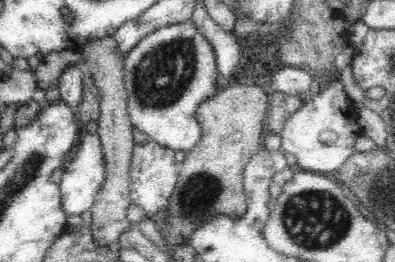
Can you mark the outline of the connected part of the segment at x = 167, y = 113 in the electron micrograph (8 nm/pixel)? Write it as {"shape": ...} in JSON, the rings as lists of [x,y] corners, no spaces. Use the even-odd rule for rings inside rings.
{"shape":[[[188,17],[147,34],[124,57],[123,84],[127,88],[127,112],[133,128],[148,134],[160,146],[190,152],[202,138],[202,127],[195,117],[197,108],[212,98],[219,88],[212,45],[202,36],[192,17]]]}

